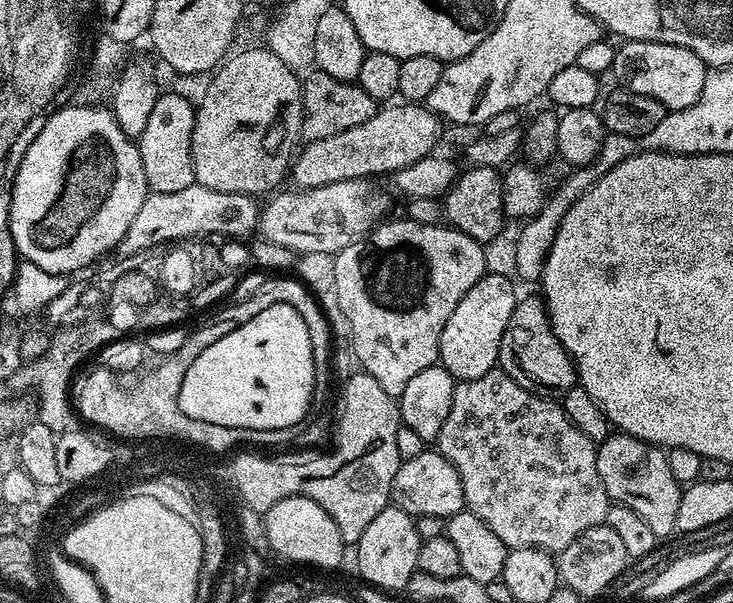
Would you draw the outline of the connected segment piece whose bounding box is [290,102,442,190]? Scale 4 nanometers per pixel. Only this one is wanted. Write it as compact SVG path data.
M392 102L377 107L375 114L359 126L330 134L330 138L307 141L291 165L291 183L301 190L329 186L348 179L373 178L383 172L397 172L418 162L423 156L433 155L435 148L432 147L440 140L440 127L440 117L420 102Z

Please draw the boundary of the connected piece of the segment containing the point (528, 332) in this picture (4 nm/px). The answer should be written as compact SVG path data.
M528 296L517 303L514 314L510 314L510 322L502 334L500 343L499 367L509 376L518 382L526 390L530 390L536 396L549 398L563 398L571 388L577 387L576 367L572 365L570 354L558 342L554 334L552 324L548 320L548 309L544 307L543 299Z

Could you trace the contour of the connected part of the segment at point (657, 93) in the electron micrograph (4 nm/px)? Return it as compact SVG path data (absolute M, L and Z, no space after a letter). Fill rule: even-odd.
M625 40L616 49L611 75L617 76L621 80L619 83L634 94L657 99L667 111L681 112L698 102L698 94L702 94L702 86L706 83L709 71L702 58L698 58L694 50L686 50L686 46Z

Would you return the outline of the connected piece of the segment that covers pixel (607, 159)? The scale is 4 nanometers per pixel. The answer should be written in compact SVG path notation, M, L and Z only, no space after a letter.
M607 133L598 154L592 160L589 166L580 166L573 169L572 174L568 175L556 189L549 195L545 201L543 210L538 215L533 216L529 221L525 221L520 227L517 236L515 268L518 278L524 280L539 281L540 275L544 269L544 259L548 254L548 248L553 244L554 234L557 233L558 226L561 225L562 218L566 216L570 206L597 180L598 176L606 174L618 162L622 162L630 154L630 140L622 137L620 134Z

